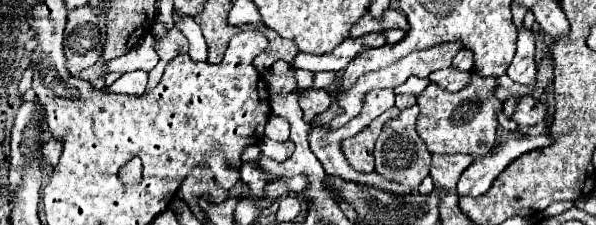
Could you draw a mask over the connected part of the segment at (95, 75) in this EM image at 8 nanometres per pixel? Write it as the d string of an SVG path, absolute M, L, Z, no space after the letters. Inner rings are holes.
M88 67L88 69L84 69L84 71L80 73L80 79L92 83L96 89L104 89L104 87L106 87L106 79L104 79L106 73L108 73L108 69L94 69L94 67Z

